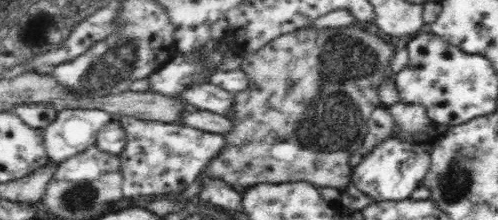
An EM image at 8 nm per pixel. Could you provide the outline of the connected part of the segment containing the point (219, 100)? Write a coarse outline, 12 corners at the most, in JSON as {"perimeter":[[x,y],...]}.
{"perimeter":[[210,82],[190,84],[176,98],[194,109],[232,115],[233,94]]}

